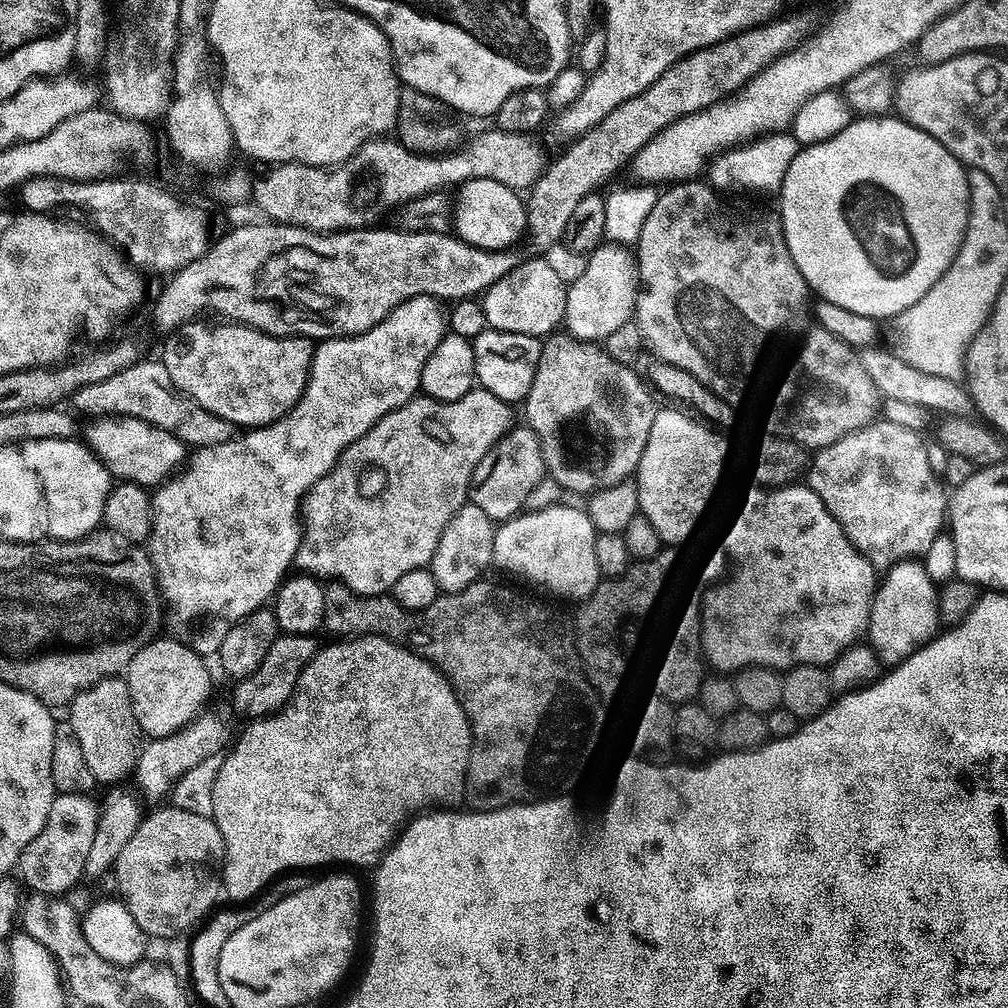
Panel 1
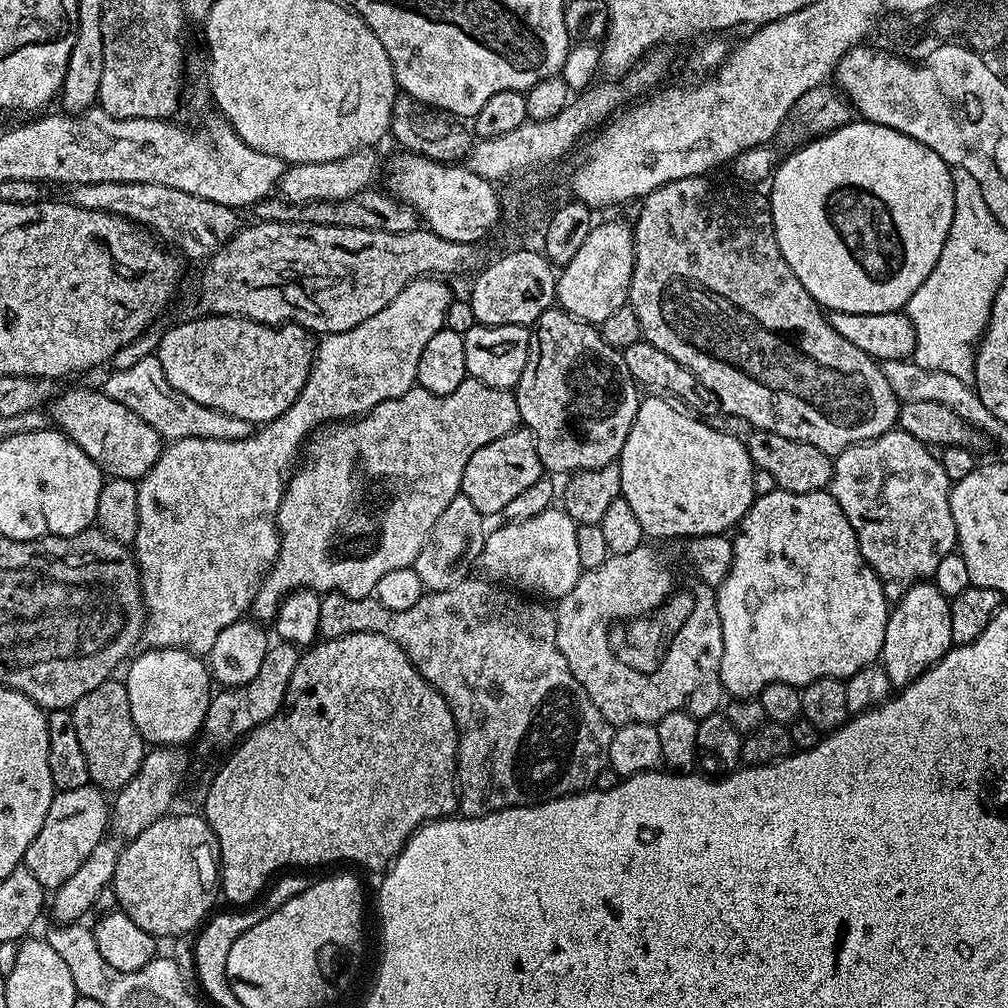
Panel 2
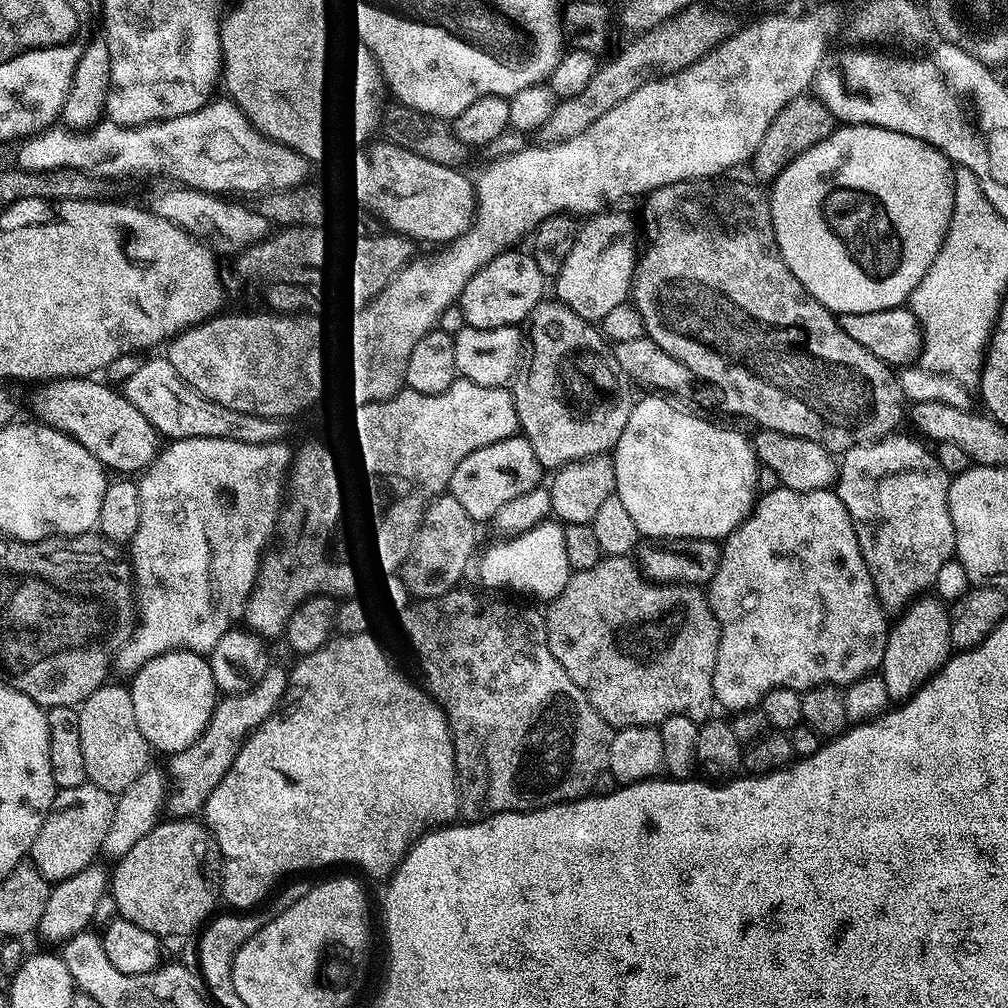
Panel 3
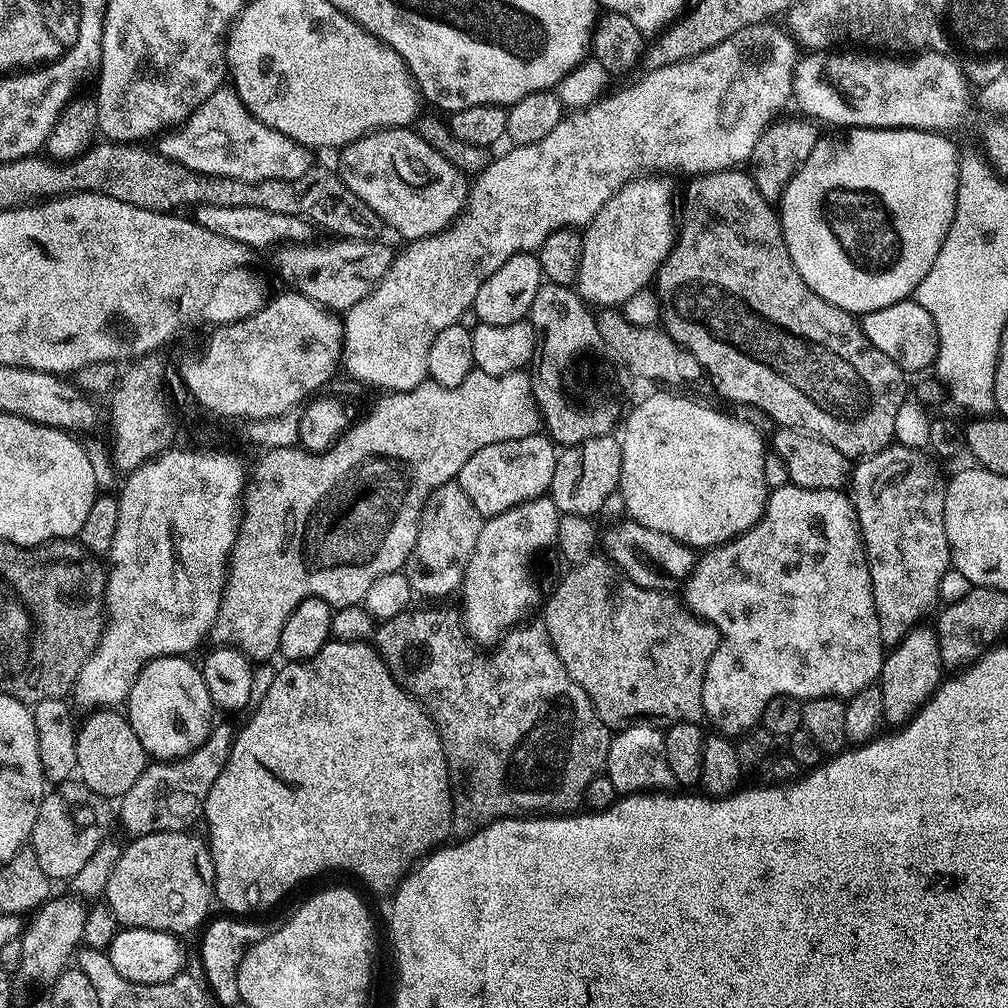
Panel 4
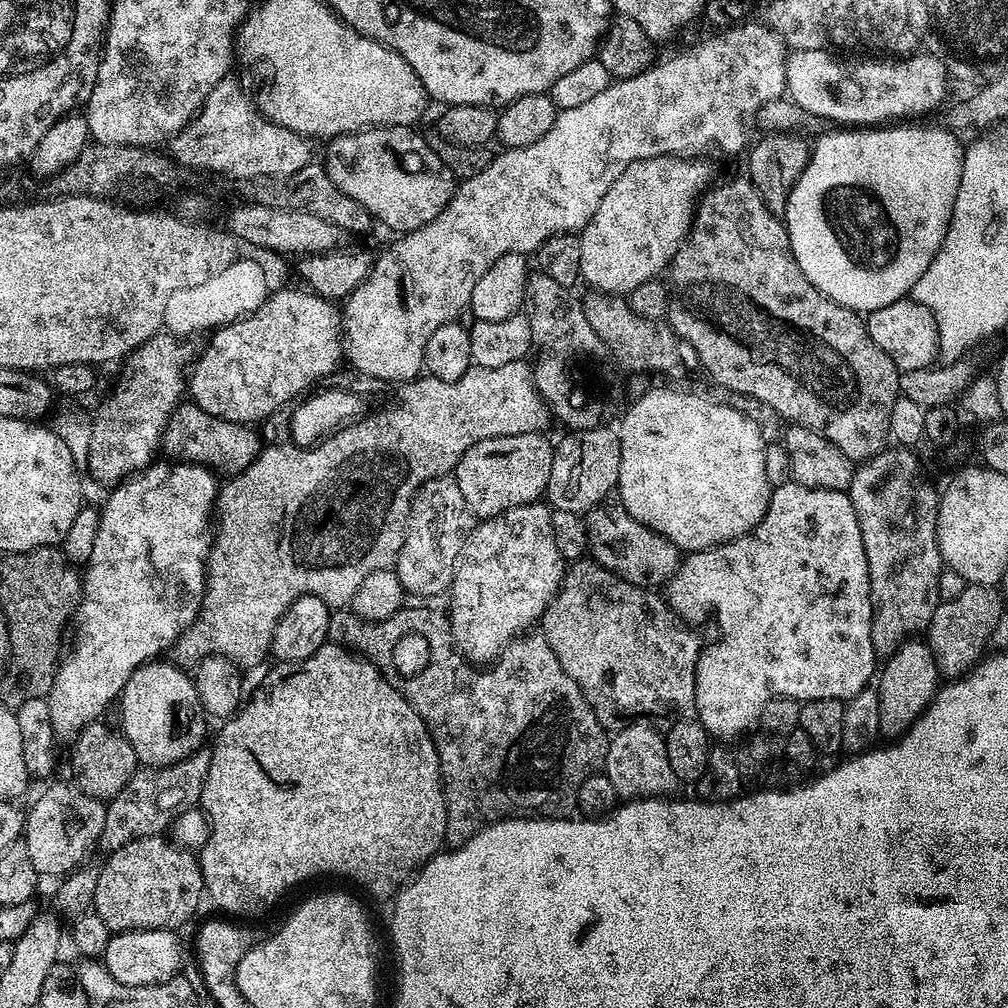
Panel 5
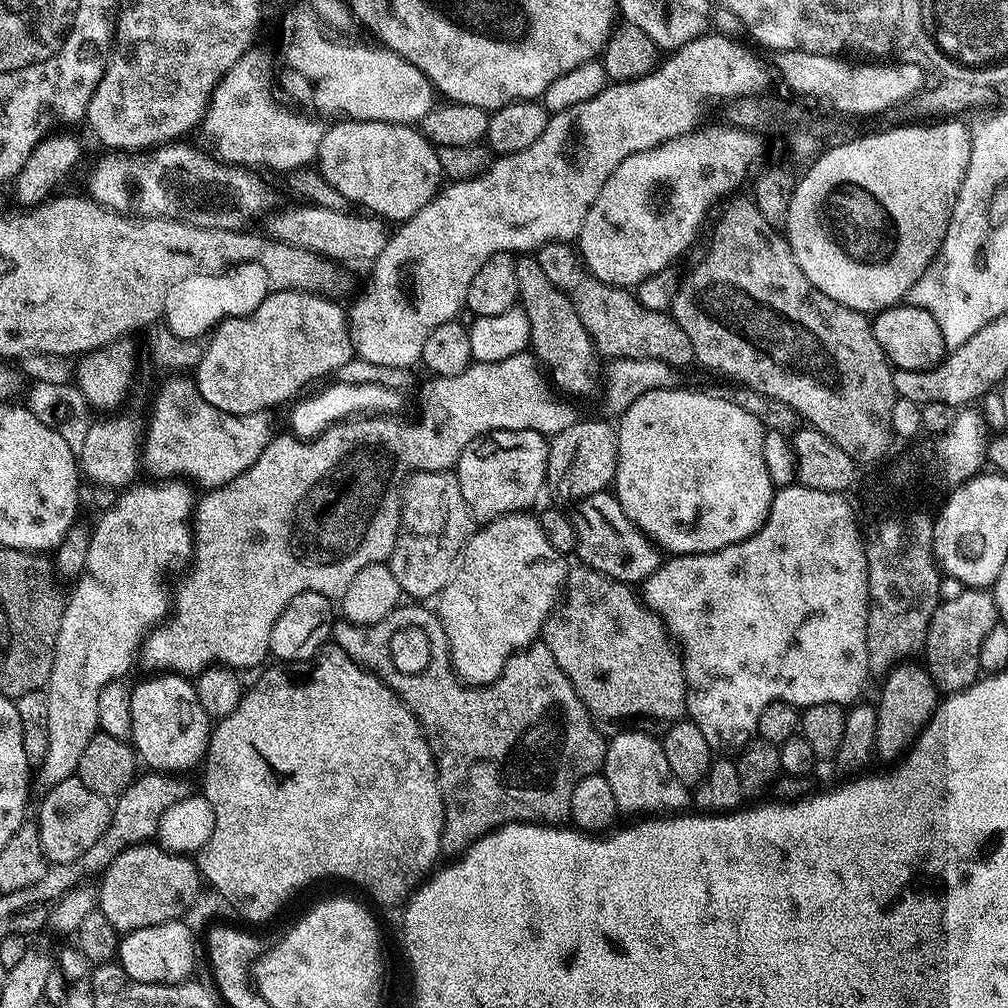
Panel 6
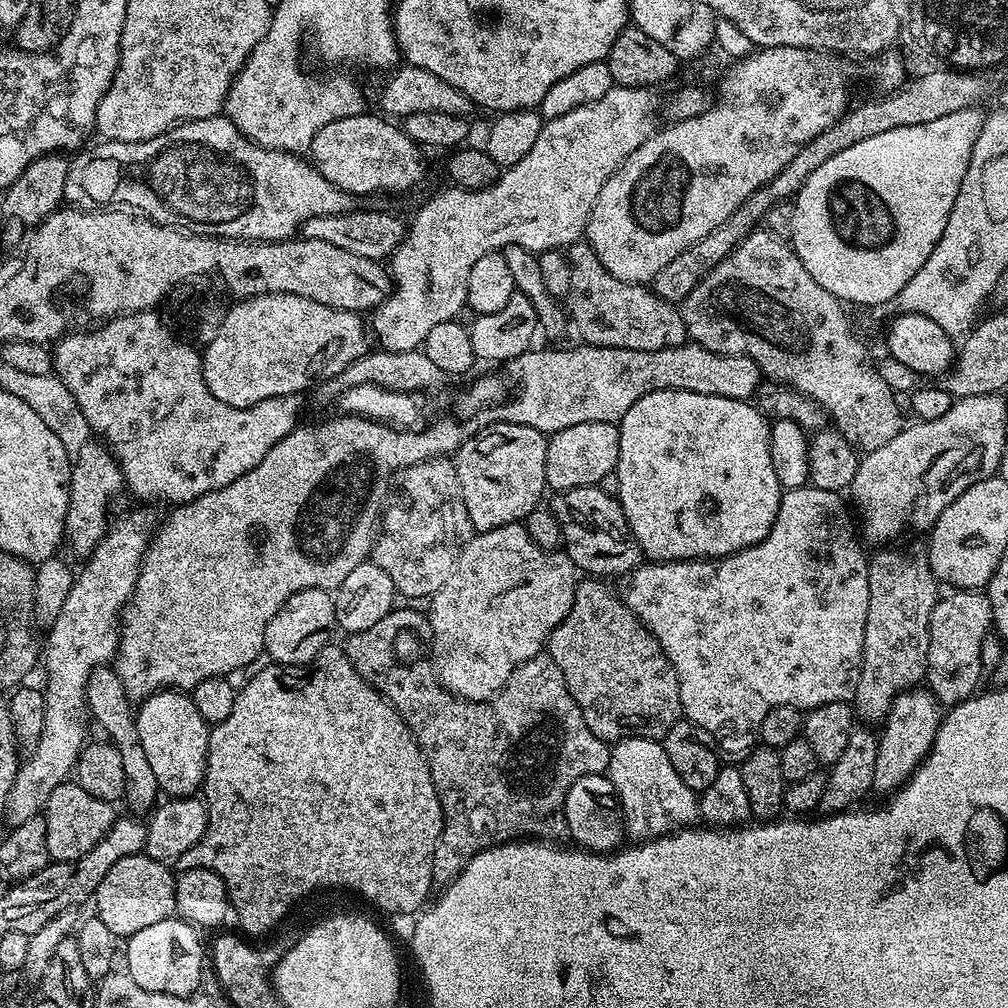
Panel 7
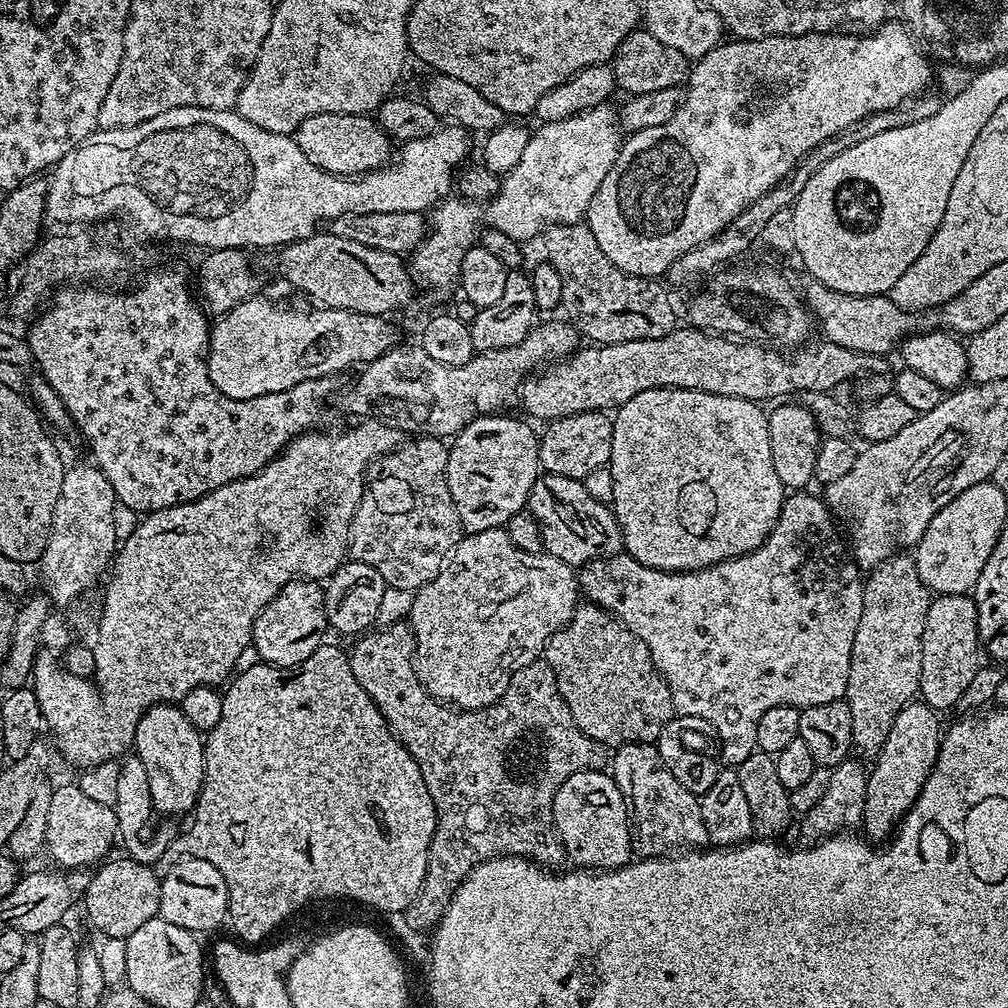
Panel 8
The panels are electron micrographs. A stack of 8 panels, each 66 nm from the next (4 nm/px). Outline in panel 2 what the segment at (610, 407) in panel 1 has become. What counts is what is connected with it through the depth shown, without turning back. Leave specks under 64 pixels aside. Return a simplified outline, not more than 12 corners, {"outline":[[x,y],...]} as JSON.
{"outline":[[559,306],[514,389],[545,469],[619,461],[641,397]]}

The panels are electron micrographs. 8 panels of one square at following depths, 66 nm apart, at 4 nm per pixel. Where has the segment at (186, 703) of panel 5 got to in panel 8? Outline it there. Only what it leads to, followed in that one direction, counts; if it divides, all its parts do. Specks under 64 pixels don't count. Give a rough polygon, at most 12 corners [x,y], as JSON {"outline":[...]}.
{"outline":[[175,703],[138,722],[153,813],[187,817],[205,737]]}

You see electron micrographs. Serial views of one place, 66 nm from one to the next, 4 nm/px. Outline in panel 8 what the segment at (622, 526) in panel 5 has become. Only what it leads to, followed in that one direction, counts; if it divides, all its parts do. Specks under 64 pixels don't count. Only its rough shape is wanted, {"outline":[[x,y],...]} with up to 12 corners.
{"outline":[[542,474],[527,511],[544,551],[583,566],[619,556],[611,507],[584,481]]}

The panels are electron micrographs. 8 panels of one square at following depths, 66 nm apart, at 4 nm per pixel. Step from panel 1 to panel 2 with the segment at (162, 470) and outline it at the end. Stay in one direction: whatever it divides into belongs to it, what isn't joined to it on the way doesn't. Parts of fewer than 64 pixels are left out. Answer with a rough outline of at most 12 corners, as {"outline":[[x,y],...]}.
{"outline":[[68,388],[50,420],[101,473],[141,481],[162,438],[104,391]]}

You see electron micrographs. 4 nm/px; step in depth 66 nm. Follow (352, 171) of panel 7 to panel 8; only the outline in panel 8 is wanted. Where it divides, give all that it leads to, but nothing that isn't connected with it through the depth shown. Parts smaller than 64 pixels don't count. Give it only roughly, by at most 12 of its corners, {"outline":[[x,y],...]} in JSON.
{"outline":[[314,114],[294,139],[339,176],[383,168],[393,141],[371,115]]}

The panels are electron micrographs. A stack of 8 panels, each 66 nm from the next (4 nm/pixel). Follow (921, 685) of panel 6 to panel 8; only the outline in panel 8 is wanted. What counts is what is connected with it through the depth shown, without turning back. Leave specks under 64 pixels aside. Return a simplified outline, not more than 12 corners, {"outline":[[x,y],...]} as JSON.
{"outline":[[937,709],[901,710],[866,782],[862,832],[887,841],[940,753]]}

